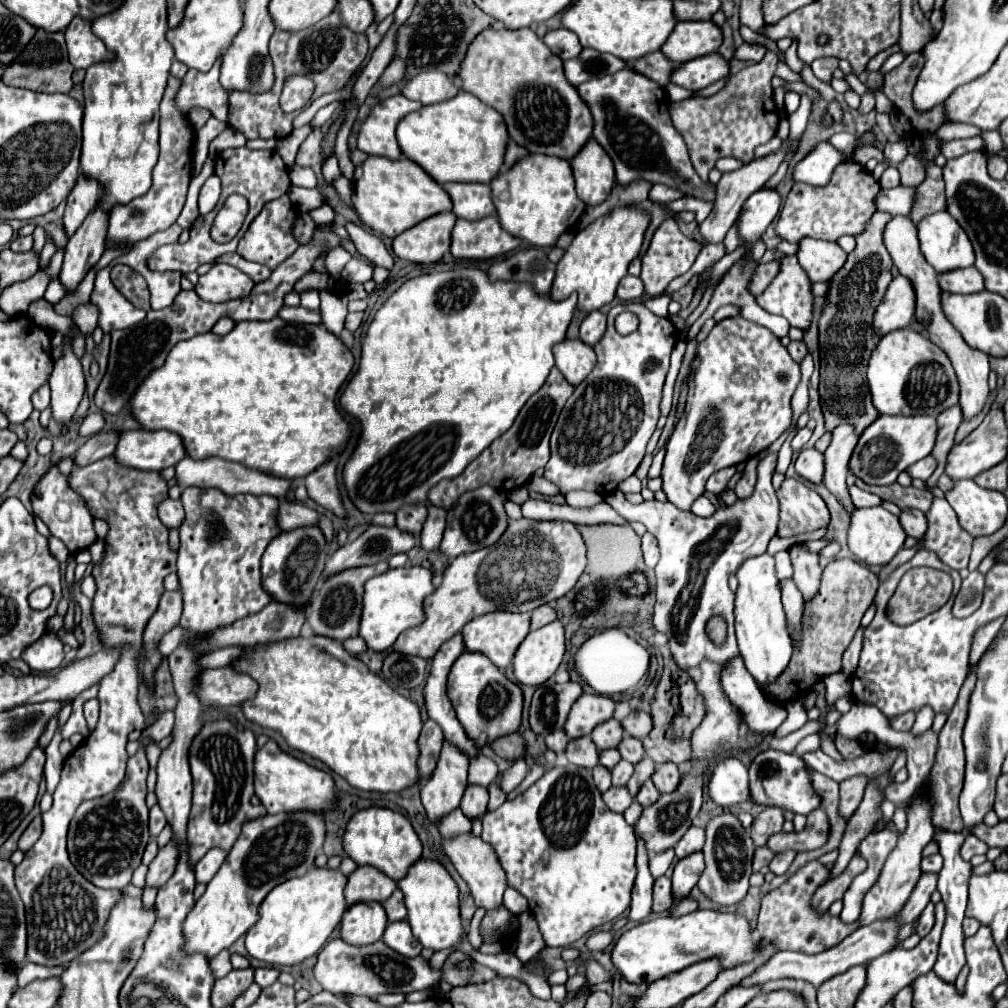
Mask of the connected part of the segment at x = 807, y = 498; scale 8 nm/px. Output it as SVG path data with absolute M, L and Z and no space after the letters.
M785 478L777 491L779 526L777 536L797 536L819 530L829 523L829 510L823 498L795 478Z

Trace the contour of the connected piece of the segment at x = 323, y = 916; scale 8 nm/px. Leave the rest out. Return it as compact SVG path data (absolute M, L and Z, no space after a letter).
M313 866L305 876L285 880L273 888L259 908L259 922L247 932L245 946L249 956L277 966L293 966L315 956L325 946L347 910L343 896L345 884L347 876L339 870Z

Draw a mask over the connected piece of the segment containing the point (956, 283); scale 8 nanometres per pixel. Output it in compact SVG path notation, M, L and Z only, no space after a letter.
M975 266L939 274L939 286L941 290L953 292L953 294L973 294L973 292L985 290L983 276L977 272Z

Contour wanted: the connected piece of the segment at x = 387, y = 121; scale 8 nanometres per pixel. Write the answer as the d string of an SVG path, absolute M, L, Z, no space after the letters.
M397 94L381 104L373 106L369 116L361 122L357 132L357 148L365 154L385 156L385 158L401 158L401 150L395 138L395 126L403 116L409 112L419 110L421 104L407 100L405 96Z

